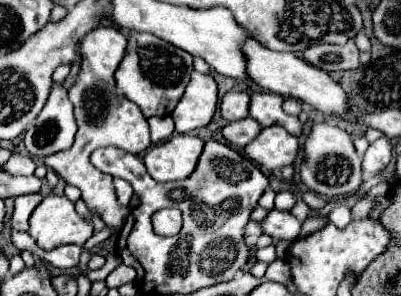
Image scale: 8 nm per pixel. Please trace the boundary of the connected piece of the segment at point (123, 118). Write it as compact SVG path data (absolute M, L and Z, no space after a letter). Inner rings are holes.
M113 26L95 28L83 36L81 68L79 68L75 84L69 88L69 100L75 106L75 122L79 130L69 150L49 154L43 158L45 166L53 168L67 184L73 184L81 190L81 198L85 200L91 212L99 214L107 226L115 226L115 228L123 226L129 214L129 208L121 208L117 204L111 176L97 170L89 162L89 156L95 148L101 148L101 146L117 146L135 154L151 146L149 126L147 126L145 116L141 114L141 110L137 110L137 106L133 106L133 102L117 94L117 86L113 82L113 74L117 72L117 66L121 64L121 58L125 56L125 46L127 46L127 38Z

